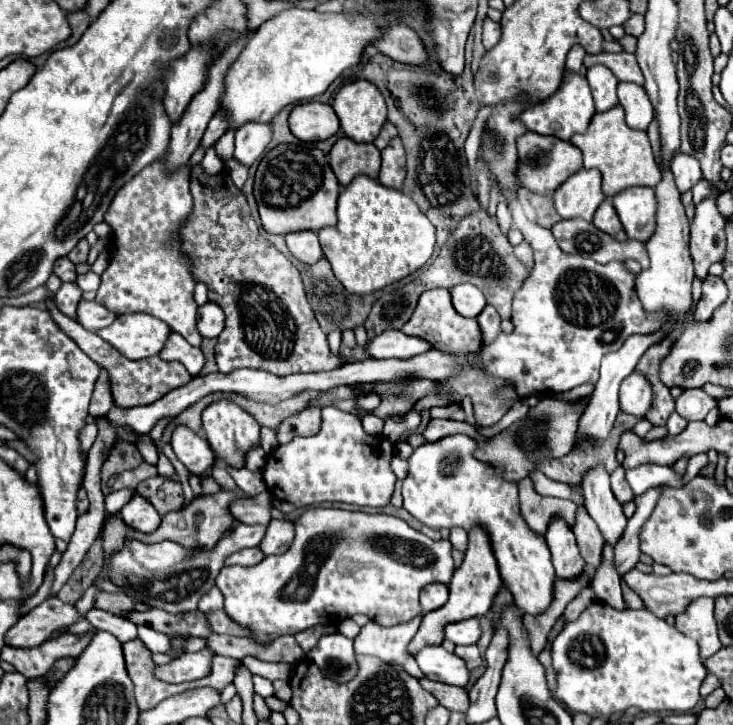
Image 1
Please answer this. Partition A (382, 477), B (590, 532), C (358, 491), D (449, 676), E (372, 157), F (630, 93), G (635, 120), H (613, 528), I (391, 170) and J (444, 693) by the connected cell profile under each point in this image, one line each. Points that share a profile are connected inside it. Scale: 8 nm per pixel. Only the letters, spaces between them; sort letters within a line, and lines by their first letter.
A C
B
D
E
F G
H
I
J

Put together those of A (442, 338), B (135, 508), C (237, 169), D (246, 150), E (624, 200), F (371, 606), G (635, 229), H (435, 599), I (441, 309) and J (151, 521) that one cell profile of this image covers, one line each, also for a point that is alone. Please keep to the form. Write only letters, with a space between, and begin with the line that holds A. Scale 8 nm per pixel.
A I
B J
C
D
E G
F
H

